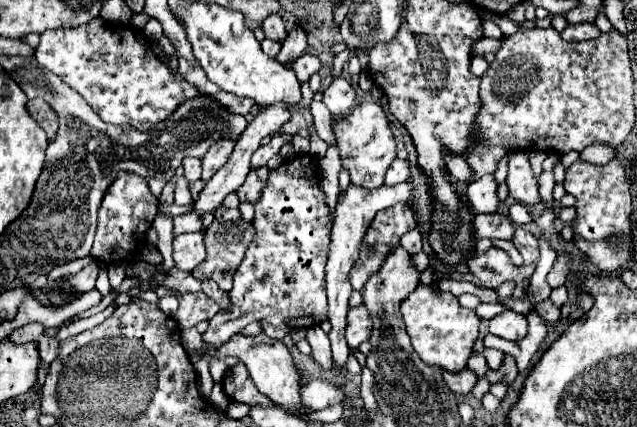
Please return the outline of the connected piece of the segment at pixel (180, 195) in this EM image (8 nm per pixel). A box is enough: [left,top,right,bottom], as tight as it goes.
[175,176,191,204]

